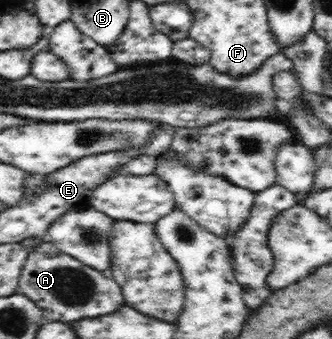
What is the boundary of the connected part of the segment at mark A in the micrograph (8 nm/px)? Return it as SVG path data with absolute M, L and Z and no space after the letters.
M45 239L33 248L21 271L17 294L32 299L50 321L73 323L115 313L125 304L121 287L109 276L83 264L71 255L59 252Z

